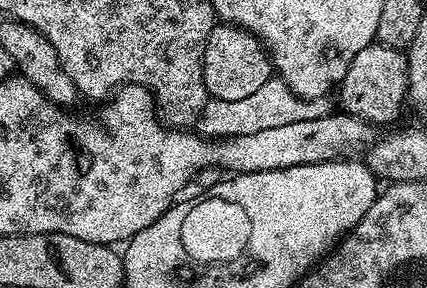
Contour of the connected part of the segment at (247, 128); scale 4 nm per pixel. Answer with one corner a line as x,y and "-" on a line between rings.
273,75
265,83
261,83
258,91
253,91
246,99
233,99
232,101
208,100
203,106
201,114
202,132
211,139
226,139
253,135
255,131
266,131
268,127
281,127
281,123
301,123
305,119
317,119
332,112
332,98
314,97
305,99
296,95
289,86

